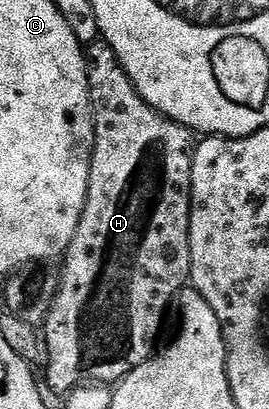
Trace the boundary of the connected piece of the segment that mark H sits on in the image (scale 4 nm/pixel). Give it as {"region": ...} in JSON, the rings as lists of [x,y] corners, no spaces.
{"region":[[[104,41],[89,44],[85,48],[86,72],[90,86],[90,104],[94,114],[94,156],[90,162],[90,188],[86,198],[86,208],[80,217],[80,225],[74,234],[70,248],[66,250],[64,264],[66,272],[60,275],[58,294],[52,300],[52,306],[44,320],[44,334],[48,345],[48,361],[44,368],[45,386],[54,391],[69,393],[86,384],[114,385],[132,369],[141,363],[147,363],[159,346],[158,334],[162,331],[162,322],[166,319],[166,310],[175,306],[176,300],[184,288],[190,283],[190,186],[192,185],[192,161],[196,146],[195,132],[189,131],[184,125],[164,117],[132,85],[128,73],[120,65],[112,45]]]}

